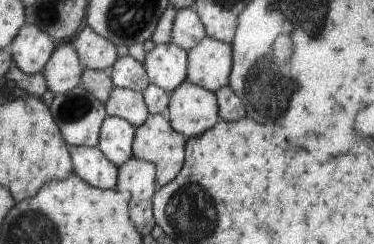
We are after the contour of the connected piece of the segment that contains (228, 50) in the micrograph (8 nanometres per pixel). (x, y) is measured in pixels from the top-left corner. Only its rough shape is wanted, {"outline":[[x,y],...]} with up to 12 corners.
{"outline":[[206,36],[189,51],[187,80],[229,85],[232,45]]}

